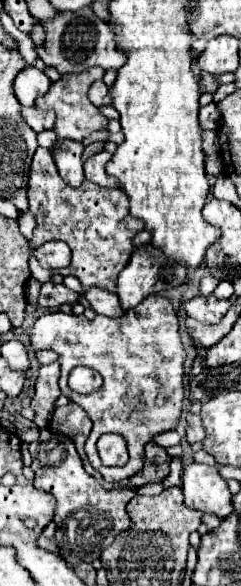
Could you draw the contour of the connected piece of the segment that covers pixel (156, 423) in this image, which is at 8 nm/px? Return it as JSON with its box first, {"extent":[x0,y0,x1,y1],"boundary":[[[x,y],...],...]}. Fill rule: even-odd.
{"extent":[30,294,186,482],"boundary":[[[152,294],[118,318],[98,314],[94,320],[88,320],[86,316],[66,314],[60,310],[46,312],[34,322],[30,330],[30,344],[34,350],[52,350],[60,356],[60,390],[72,402],[80,404],[94,422],[94,428],[86,440],[86,456],[94,470],[104,476],[104,480],[118,482],[130,478],[134,472],[138,472],[138,468],[142,468],[144,446],[152,442],[154,436],[176,430],[184,400],[186,352],[180,342],[176,310],[164,296]],[[76,366],[88,366],[100,372],[104,378],[102,388],[92,394],[74,392],[66,380],[70,370]],[[108,432],[120,434],[128,444],[130,460],[122,468],[106,468],[98,458],[96,440]]]}

